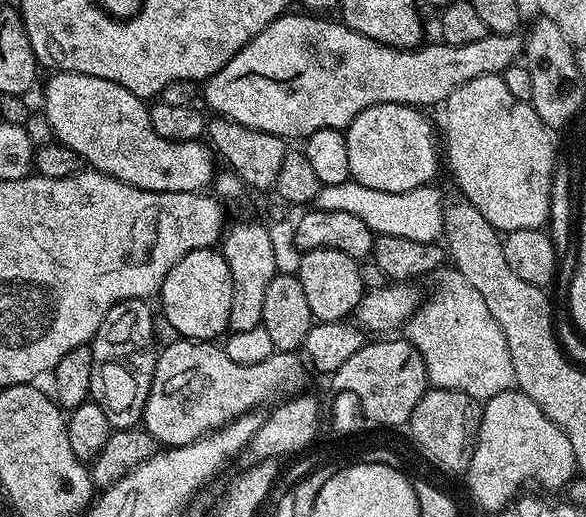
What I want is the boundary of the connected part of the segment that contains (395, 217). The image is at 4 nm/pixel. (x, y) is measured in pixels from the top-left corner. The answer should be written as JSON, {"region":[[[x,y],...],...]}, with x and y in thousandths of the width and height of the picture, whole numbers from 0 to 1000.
{"region":[[[596,350],[584,358],[548,360],[543,400],[548,408],[575,408],[577,412],[604,412],[630,443],[637,456],[664,455],[666,458],[693,458],[698,466],[727,466],[742,470],[758,453],[758,406],[761,389],[744,358],[700,366],[693,373],[657,373],[652,366],[630,366],[626,358]]]}

